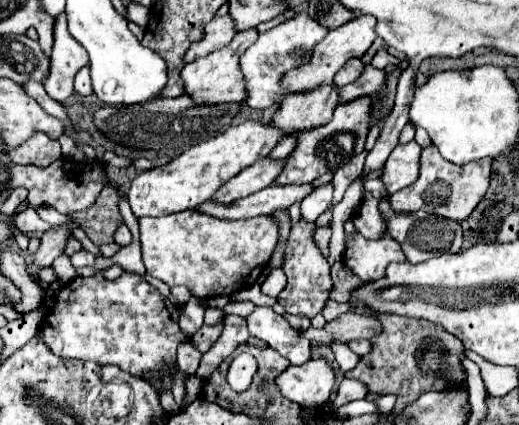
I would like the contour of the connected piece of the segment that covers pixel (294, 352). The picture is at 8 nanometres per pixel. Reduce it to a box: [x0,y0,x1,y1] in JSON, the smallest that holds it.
[246,306,310,364]

